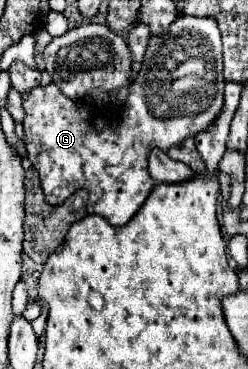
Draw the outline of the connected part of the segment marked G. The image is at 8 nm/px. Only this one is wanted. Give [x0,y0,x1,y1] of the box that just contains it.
[23,16,225,226]

